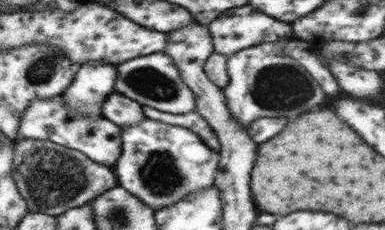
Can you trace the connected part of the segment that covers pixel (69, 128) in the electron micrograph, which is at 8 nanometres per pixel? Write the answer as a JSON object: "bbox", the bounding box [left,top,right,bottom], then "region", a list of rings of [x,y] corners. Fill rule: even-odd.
{"bbox":[18,95,123,166],"region":[[[60,95],[33,100],[31,106],[21,116],[18,137],[19,139],[49,140],[57,145],[82,152],[94,162],[104,166],[112,166],[118,160],[123,143],[121,128],[117,124],[103,115],[88,118],[71,112]]]}

